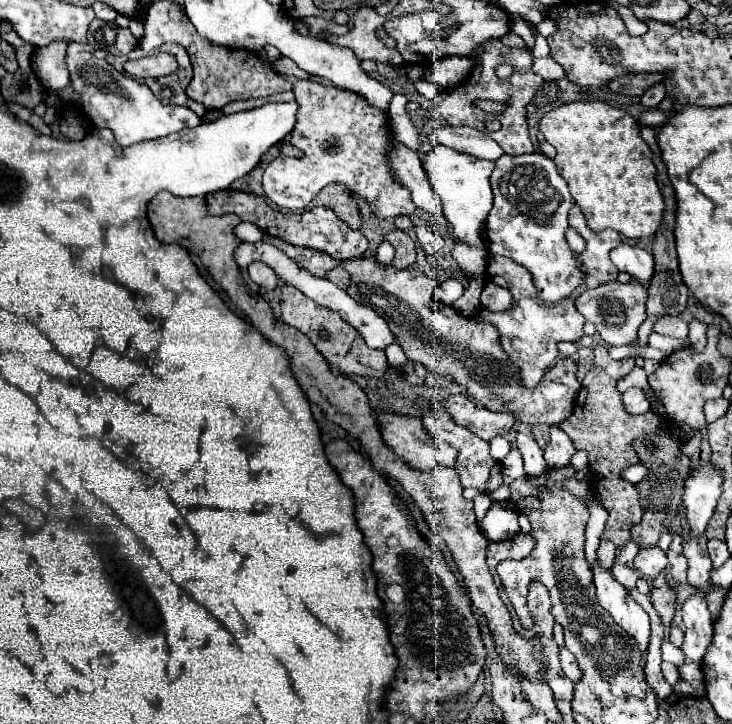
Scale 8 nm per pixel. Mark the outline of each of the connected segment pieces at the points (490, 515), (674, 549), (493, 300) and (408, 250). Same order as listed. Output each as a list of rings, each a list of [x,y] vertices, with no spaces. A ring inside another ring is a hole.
[[[510,500],[504,502],[494,502],[486,516],[480,522],[480,530],[482,534],[492,540],[492,542],[500,542],[500,540],[508,540],[514,534],[518,534],[520,526],[518,526],[518,512],[516,508],[510,504]]]
[[[678,534],[672,536],[672,544],[670,544],[670,550],[668,550],[668,566],[670,566],[670,576],[672,580],[676,582],[684,582],[686,580],[686,558],[682,554],[682,538]]]
[[[486,282],[482,296],[480,296],[480,304],[484,310],[502,312],[502,310],[508,310],[512,306],[512,294],[506,288],[496,286],[494,282]]]
[[[392,230],[390,234],[384,236],[394,248],[396,248],[396,268],[402,270],[402,268],[408,268],[414,264],[416,260],[416,246],[414,246],[414,240],[402,232],[402,230]]]

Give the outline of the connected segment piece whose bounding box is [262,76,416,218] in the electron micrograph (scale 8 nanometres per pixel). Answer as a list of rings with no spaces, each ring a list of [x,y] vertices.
[[[284,76],[294,84],[296,94],[296,126],[292,144],[304,152],[304,158],[276,158],[264,172],[264,194],[284,210],[302,210],[330,182],[342,182],[352,192],[364,196],[378,218],[410,216],[414,218],[414,202],[410,192],[400,186],[388,168],[386,150],[390,144],[388,114],[370,106],[366,98],[350,90],[322,86],[312,80]]]

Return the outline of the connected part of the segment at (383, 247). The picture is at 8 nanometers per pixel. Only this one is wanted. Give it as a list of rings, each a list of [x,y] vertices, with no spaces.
[[[382,242],[382,244],[378,246],[376,260],[378,260],[382,266],[390,266],[390,264],[392,264],[392,258],[394,258],[394,248],[392,248],[388,242]]]

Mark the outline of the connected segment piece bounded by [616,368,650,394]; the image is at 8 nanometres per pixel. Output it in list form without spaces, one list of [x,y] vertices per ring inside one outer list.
[[[634,368],[626,378],[622,378],[620,382],[617,382],[617,390],[623,394],[628,388],[632,386],[638,386],[644,390],[644,394],[648,394],[648,376],[644,372],[644,368]]]

